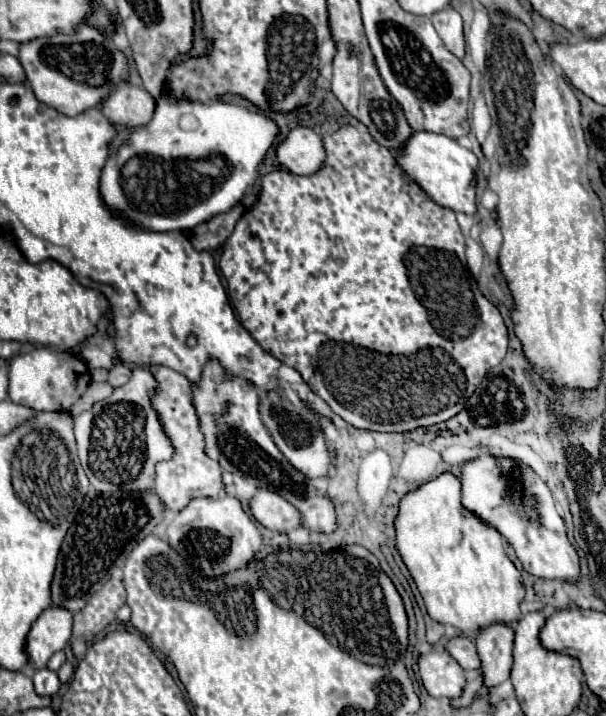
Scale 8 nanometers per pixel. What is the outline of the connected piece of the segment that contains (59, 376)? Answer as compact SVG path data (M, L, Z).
M47 347L15 355L9 365L9 399L35 411L69 411L83 395L91 377L87 365L77 355L53 353Z

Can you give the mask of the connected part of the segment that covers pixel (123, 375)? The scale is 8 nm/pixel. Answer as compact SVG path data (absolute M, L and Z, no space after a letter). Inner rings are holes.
M115 365L111 371L109 371L109 385L111 387L121 387L121 385L125 385L127 381L129 381L129 377L131 377L131 367L127 367L127 365Z

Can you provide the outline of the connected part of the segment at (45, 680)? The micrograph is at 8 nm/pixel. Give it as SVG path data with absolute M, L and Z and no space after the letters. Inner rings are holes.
M47 667L43 669L35 669L33 671L33 685L35 685L35 691L39 695L55 695L61 687L61 681L59 681L59 675L57 671L51 671Z

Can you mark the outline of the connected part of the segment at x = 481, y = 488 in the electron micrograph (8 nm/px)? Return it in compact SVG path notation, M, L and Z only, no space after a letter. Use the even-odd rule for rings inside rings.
M481 455L463 467L461 483L463 507L493 525L509 541L527 573L577 583L581 573L579 553L567 539L565 521L555 511L549 487L529 467L513 459Z

